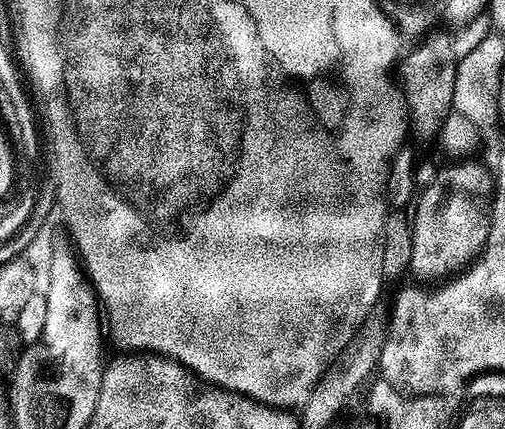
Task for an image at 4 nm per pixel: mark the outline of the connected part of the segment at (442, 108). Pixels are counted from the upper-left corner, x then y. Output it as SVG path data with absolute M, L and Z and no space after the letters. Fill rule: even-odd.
M442 28L431 29L421 39L423 42L407 58L405 55L400 62L400 85L402 93L406 95L409 125L413 133L415 130L420 137L431 140L437 139L444 120L454 110L456 76L460 61L460 50L454 47L453 40L444 31L438 29Z

